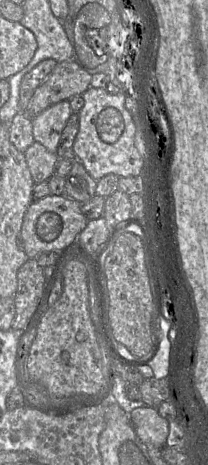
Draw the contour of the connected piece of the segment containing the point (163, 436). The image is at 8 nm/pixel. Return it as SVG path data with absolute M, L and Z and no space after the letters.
M144 406L134 409L130 413L130 421L144 445L153 445L155 448L166 446L169 422L159 415L157 407Z

